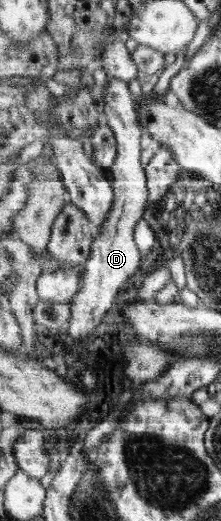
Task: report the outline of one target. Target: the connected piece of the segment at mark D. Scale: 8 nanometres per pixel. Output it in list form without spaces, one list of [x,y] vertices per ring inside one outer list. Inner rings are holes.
[[[110,78],[105,96],[106,122],[114,131],[117,139],[117,158],[109,174],[112,178],[116,199],[112,212],[102,224],[99,233],[95,232],[94,246],[88,262],[84,265],[82,287],[74,297],[72,308],[72,337],[88,337],[100,323],[110,319],[115,311],[119,293],[133,278],[139,275],[142,261],[134,233],[140,219],[147,214],[149,187],[146,167],[142,167],[142,125],[141,115],[137,110],[128,82]]]

